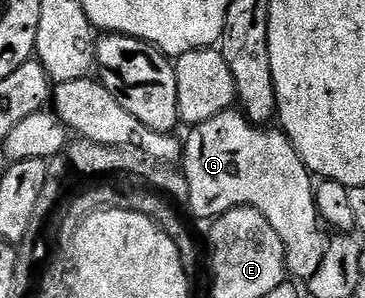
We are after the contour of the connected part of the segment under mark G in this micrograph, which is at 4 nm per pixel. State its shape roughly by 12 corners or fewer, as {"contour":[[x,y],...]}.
{"contour":[[234,109],[184,135],[185,202],[272,225],[287,272],[324,261],[316,183],[281,130]]}

